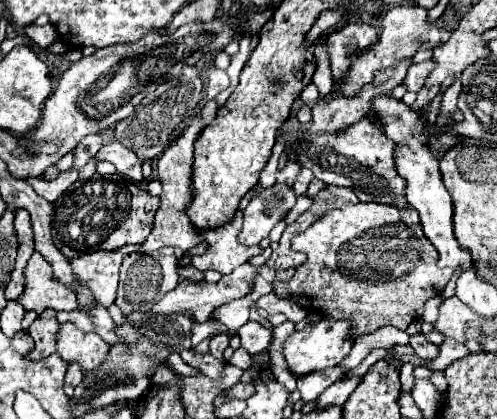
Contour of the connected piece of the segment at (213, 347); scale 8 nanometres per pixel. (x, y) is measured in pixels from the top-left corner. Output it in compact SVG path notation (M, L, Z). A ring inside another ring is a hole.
M218 334L218 336L214 336L212 340L210 340L210 346L208 346L208 352L212 354L212 356L216 356L220 362L224 362L224 356L222 356L222 352L224 352L224 348L228 346L228 336L226 334Z

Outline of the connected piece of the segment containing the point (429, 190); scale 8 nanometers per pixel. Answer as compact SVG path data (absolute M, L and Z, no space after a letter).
M392 96L376 98L372 110L376 110L376 114L384 114L384 134L396 142L396 168L408 182L408 190L406 190L408 204L418 210L424 236L438 250L436 264L440 268L448 266L448 268L468 270L472 258L466 250L460 250L460 246L456 246L456 238L452 234L452 208L454 208L452 198L448 196L448 190L444 190L438 158L430 150L430 136L426 132L422 114L410 110L402 100L394 100Z

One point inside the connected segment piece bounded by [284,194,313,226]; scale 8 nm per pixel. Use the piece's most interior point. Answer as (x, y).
(304, 201)

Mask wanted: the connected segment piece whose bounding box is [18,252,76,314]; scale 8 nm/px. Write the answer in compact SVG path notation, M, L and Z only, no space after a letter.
M34 252L24 268L24 292L18 296L18 302L24 306L24 310L44 312L44 308L54 310L76 310L76 296L72 290L60 286L56 282L52 268L48 262Z

